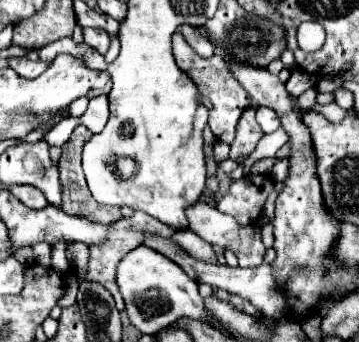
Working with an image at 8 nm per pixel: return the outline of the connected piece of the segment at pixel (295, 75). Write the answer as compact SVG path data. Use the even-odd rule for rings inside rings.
M296 67L296 69L292 69L292 77L288 79L286 89L288 89L290 95L296 95L296 97L298 97L298 95L302 95L306 89L314 87L316 81L318 81L316 75L312 75L312 73L308 73L308 71Z

